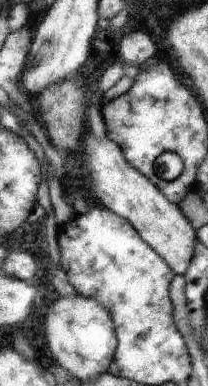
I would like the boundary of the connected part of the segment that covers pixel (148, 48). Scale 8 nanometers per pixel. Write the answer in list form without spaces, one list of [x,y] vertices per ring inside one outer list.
[[[146,30],[127,31],[119,42],[118,55],[123,62],[144,67],[148,58],[155,56],[157,48]]]

